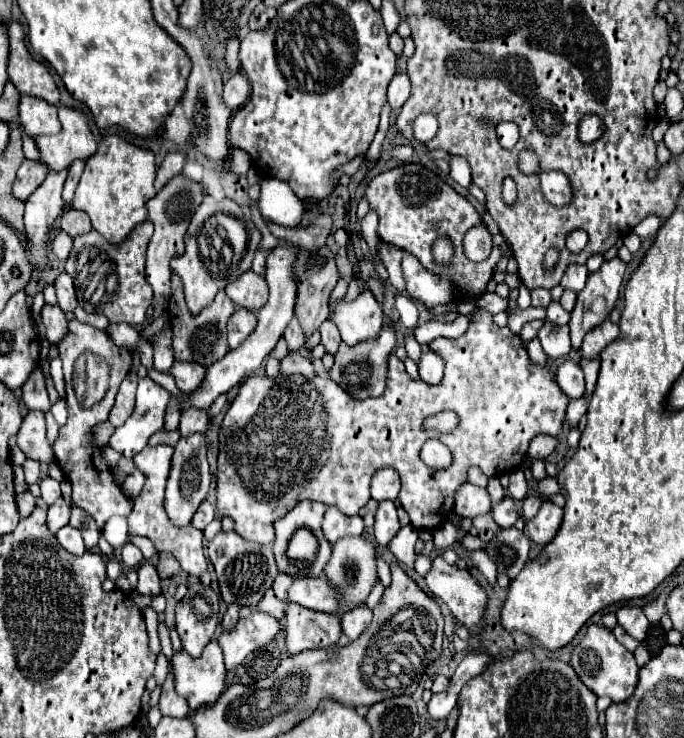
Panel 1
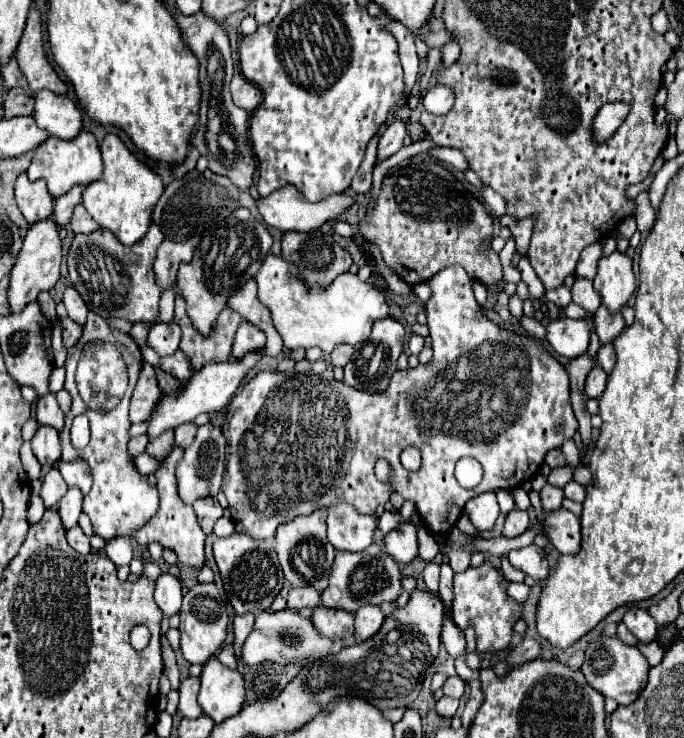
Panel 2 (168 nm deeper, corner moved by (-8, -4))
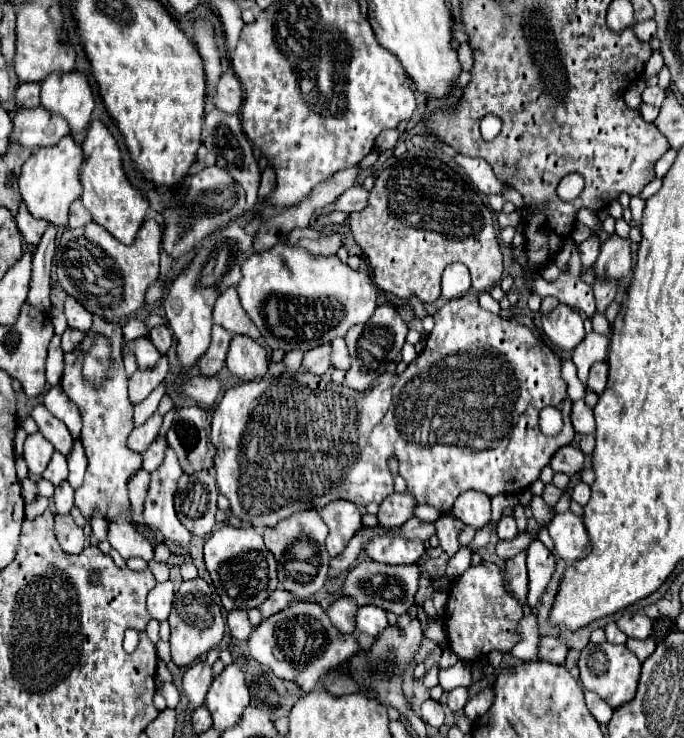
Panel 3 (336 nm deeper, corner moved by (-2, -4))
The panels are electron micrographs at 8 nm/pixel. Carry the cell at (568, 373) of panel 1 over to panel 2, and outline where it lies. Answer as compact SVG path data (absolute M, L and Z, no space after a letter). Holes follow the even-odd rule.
M595 367L591 369L587 381L585 381L585 395L587 397L599 397L605 389L605 383L607 383L607 373L603 371L603 367Z

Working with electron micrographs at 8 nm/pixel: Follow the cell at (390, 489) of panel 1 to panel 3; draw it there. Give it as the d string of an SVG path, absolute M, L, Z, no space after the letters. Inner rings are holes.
M393 493L389 495L381 505L379 505L379 523L385 527L395 527L401 525L403 521L413 517L413 507L415 507L415 497L411 493Z

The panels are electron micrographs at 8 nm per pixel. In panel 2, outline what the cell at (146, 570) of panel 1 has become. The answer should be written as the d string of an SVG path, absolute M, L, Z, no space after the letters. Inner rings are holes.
M163 573L157 579L157 587L155 587L155 603L161 609L161 613L165 617L171 617L175 613L179 613L181 609L181 583L175 575L171 573Z

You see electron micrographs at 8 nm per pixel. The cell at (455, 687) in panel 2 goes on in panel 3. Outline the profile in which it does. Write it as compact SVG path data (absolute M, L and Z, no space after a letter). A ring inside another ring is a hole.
M455 687L455 689L447 691L445 695L447 695L447 707L451 711L455 711L455 713L463 711L463 707L467 703L467 689L465 687Z

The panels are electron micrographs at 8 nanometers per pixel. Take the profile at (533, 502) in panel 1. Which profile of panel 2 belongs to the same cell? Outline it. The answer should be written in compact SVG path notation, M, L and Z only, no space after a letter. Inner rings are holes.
M549 483L541 489L541 503L543 503L543 509L547 513L555 511L555 509L561 509L561 501L563 501L563 489L553 487Z

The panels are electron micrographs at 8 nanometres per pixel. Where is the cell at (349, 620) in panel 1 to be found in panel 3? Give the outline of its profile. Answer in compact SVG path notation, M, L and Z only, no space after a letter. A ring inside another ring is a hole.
M365 605L365 607L359 607L355 623L361 633L377 637L387 627L387 613L377 605Z

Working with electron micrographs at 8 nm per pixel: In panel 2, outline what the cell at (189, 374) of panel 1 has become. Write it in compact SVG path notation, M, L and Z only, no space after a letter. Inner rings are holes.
M145 345L141 351L143 351L143 361L151 363L153 367L159 367L161 371L171 373L177 379L189 379L191 377L191 363L181 351L173 353L173 357L161 357L159 353L153 353L153 349L149 349L149 345Z

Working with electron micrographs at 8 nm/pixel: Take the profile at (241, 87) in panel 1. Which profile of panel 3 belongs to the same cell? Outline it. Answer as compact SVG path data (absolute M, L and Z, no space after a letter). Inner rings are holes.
M227 69L217 85L217 95L215 95L215 105L219 109L225 109L225 113L239 113L243 105L243 89L239 79L231 69Z

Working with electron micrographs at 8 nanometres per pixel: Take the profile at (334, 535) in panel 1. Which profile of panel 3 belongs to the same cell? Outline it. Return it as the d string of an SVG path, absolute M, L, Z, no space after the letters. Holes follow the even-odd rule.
M331 501L321 509L321 519L329 527L329 535L325 547L331 557L339 555L351 537L363 527L361 513L351 501Z

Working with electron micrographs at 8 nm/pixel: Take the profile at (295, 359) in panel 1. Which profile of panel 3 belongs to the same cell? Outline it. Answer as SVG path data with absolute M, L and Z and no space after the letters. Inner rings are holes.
M321 345L315 351L307 351L303 357L303 369L317 373L317 375L325 375L331 369L331 359L329 359L329 345Z

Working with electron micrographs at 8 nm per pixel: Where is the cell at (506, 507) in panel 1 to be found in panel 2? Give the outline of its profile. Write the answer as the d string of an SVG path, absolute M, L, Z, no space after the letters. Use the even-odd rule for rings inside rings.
M513 509L513 511L505 517L503 537L519 537L523 531L527 531L527 527L529 527L529 517L527 517L527 511Z

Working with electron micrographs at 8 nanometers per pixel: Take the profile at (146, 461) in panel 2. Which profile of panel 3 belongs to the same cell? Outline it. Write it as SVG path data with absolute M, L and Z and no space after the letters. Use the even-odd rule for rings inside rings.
M159 435L159 437L151 443L151 447L143 453L143 469L145 469L145 471L149 471L149 473L151 473L151 471L155 471L155 469L163 463L167 447L169 447L167 437Z

